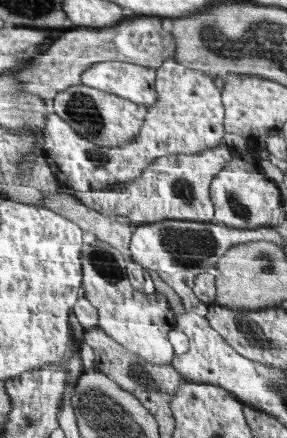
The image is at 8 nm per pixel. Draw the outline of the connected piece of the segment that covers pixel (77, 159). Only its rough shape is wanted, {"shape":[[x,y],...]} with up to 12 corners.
{"shape":[[170,59],[135,141],[96,145],[52,111],[42,149],[75,191],[112,190],[227,132],[223,90]]}

